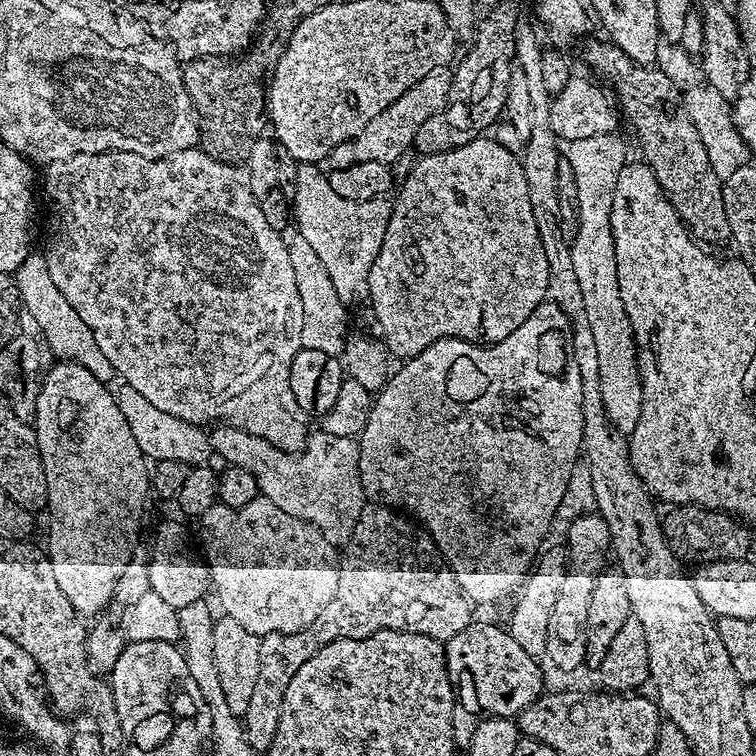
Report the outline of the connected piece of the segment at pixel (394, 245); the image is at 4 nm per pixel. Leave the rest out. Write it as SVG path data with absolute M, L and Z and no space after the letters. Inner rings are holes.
M481 138L474 142L466 142L466 146L458 146L458 150L446 150L442 154L430 154L420 156L417 164L408 172L400 193L394 196L392 213L390 214L390 226L386 226L386 238L382 238L382 250L378 250L378 258L374 266L370 266L370 290L368 300L378 316L378 322L382 326L382 339L393 357L407 358L422 354L426 346L443 340L468 340L472 344L487 346L497 344L514 330L539 304L545 303L548 294L548 267L546 266L546 254L542 250L542 241L538 238L538 226L534 226L534 214L530 211L530 194L526 190L526 174L520 165L520 156L512 153L504 144L496 140Z

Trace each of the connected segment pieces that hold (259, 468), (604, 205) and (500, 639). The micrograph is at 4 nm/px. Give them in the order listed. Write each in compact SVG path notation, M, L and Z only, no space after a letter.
M216 426L210 432L210 448L224 459L225 465L254 474L263 499L274 502L278 510L286 510L286 514L313 524L326 542L343 546L348 543L350 534L354 534L354 526L358 526L366 506L358 470L360 441L357 437L337 438L316 430L296 455L278 450L266 442L266 438L251 436L246 430Z
M607 132L598 134L589 140L573 140L567 145L566 159L574 170L574 186L578 186L578 234L570 241L572 257L574 258L574 271L578 277L578 290L582 290L582 303L586 305L586 318L590 322L590 331L594 334L594 347L598 350L598 386L602 386L602 406L606 406L606 414L610 422L616 427L621 434L631 434L634 426L638 426L638 414L642 414L642 382L640 381L640 371L636 361L636 339L630 318L626 314L626 306L622 306L622 290L618 290L618 262L614 258L614 234L610 226L610 210L614 206L614 186L618 186L618 174L624 169L626 157L624 157L624 144L619 140L619 135Z
M473 622L466 630L458 630L444 644L448 677L452 683L454 702L454 742L457 749L466 750L478 726L490 716L519 717L545 691L541 661L522 650L518 642L503 627Z

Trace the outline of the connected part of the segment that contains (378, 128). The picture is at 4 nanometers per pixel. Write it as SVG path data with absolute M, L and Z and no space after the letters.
M436 68L418 82L414 82L414 86L410 86L410 90L406 90L406 94L402 94L397 100L390 102L390 106L386 106L386 110L382 110L382 114L374 114L374 118L370 118L370 122L366 122L366 126L362 126L362 130L352 141L357 160L382 162L389 166L395 165L395 160L404 151L412 148L412 139L414 134L418 134L418 126L422 126L422 122L426 122L426 118L430 118L430 114L438 114L443 110L451 94L452 73L448 68Z

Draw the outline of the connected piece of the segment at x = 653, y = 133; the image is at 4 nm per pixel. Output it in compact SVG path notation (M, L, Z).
M603 39L591 40L583 45L584 60L605 85L612 84L619 113L632 123L632 132L640 143L643 163L658 178L658 186L662 186L689 236L704 246L718 243L720 231L723 233L726 228L726 206L720 189L722 181L711 170L695 122L684 109L681 89L657 66L635 64L617 44Z

